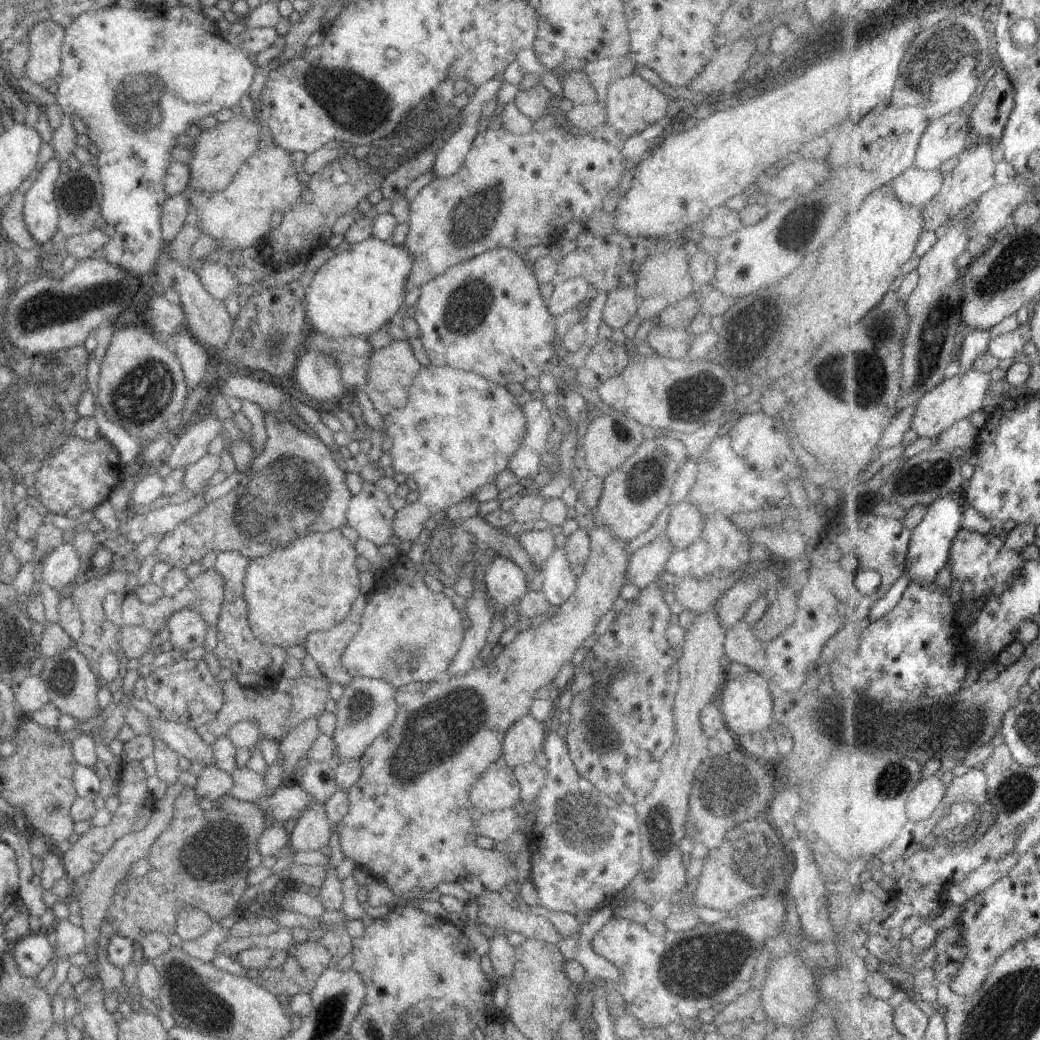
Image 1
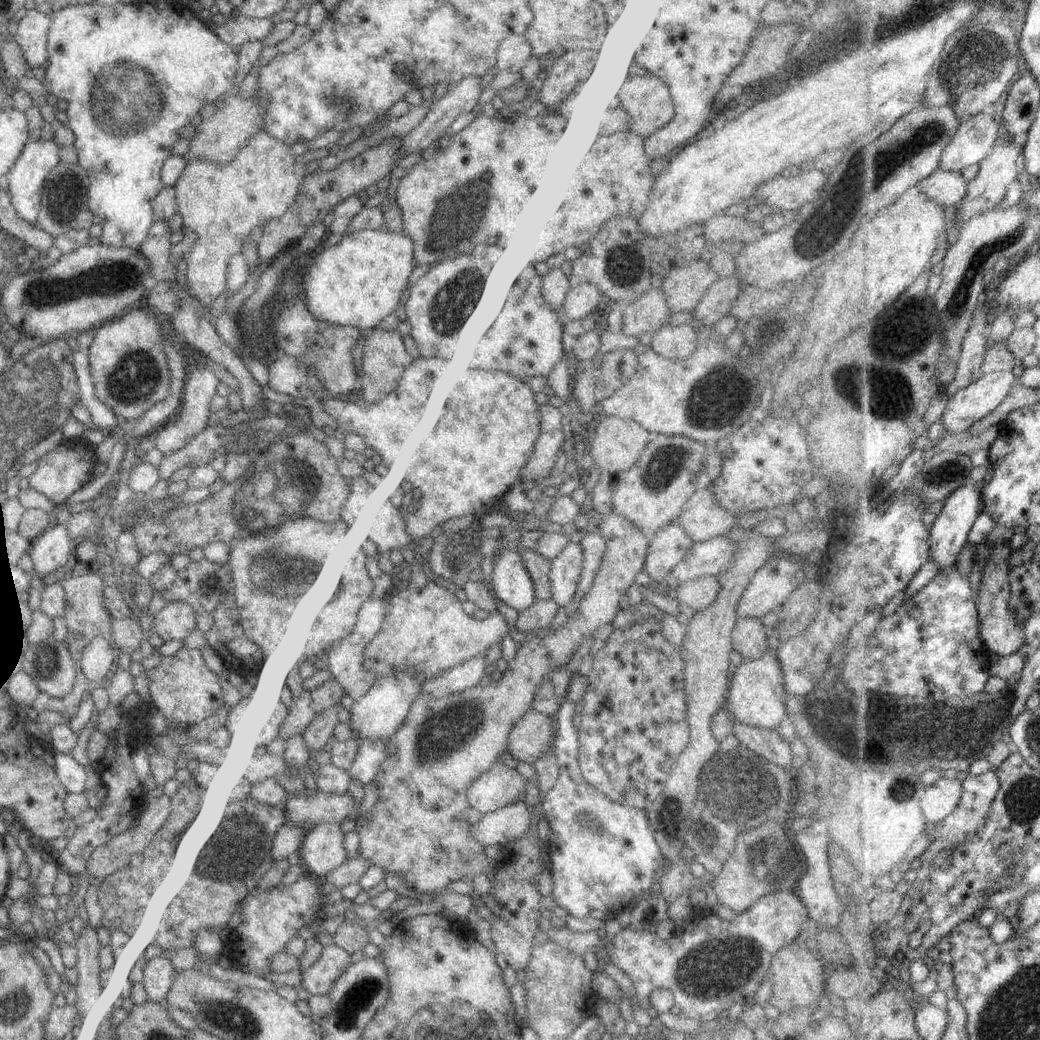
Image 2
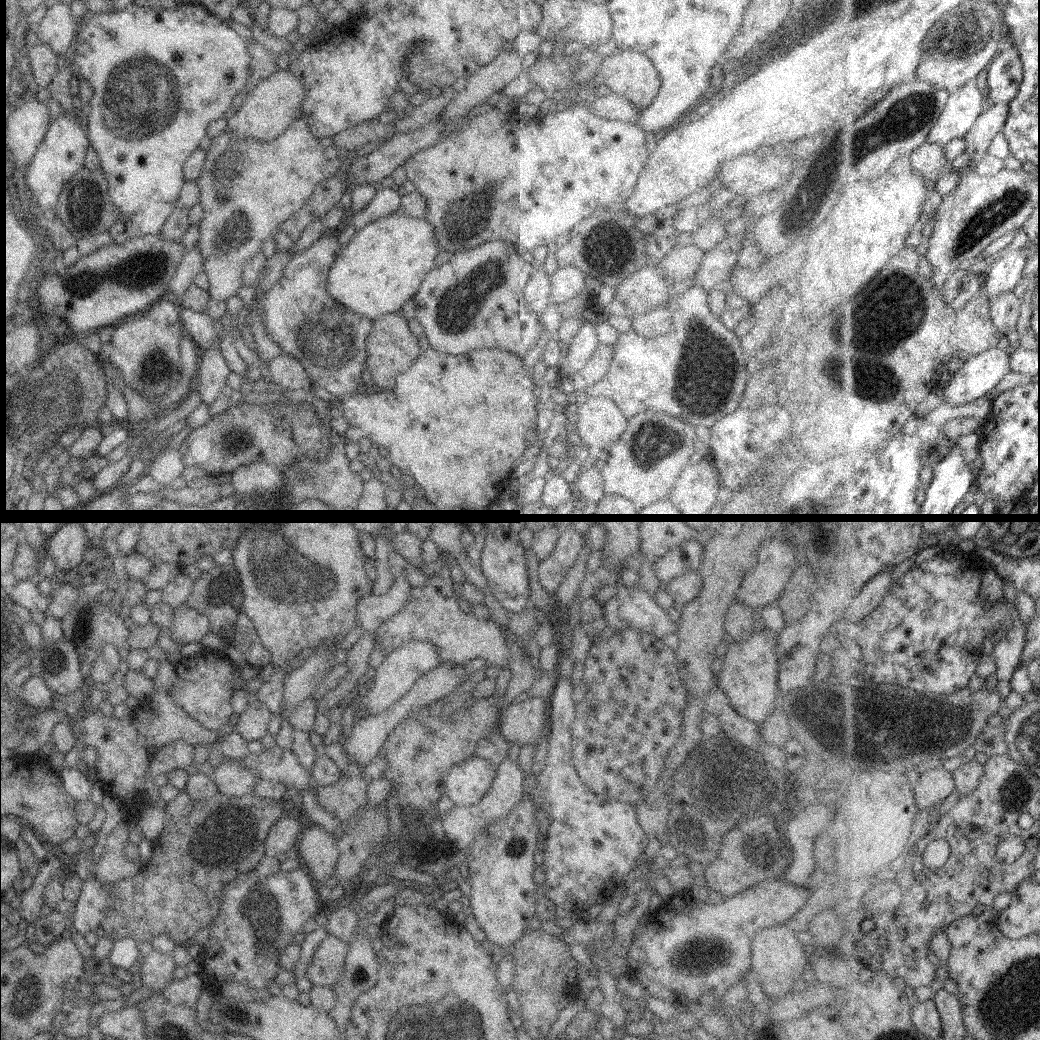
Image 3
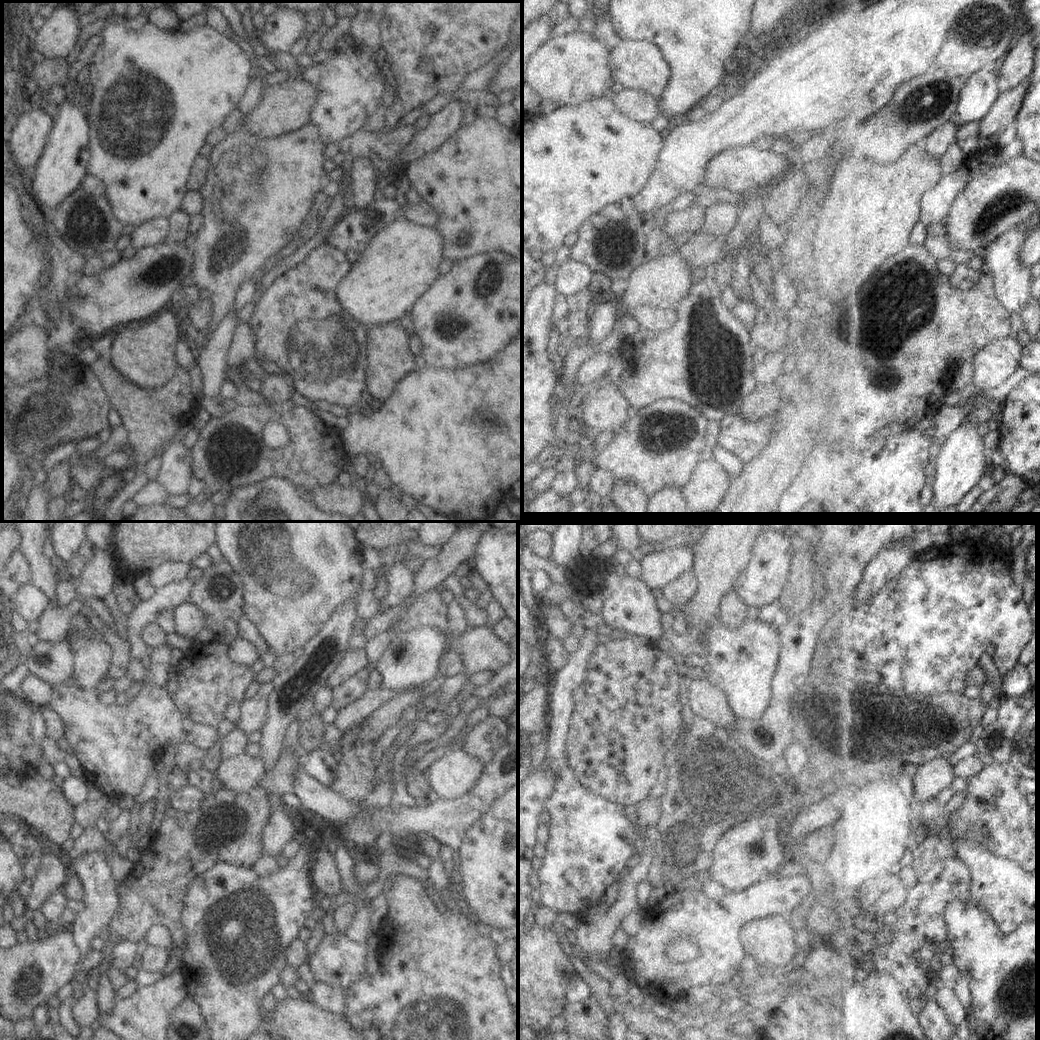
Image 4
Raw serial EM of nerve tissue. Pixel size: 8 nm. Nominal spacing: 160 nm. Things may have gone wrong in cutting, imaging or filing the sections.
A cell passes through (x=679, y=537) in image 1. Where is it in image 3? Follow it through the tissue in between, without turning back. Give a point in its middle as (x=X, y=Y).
(x=695, y=494)

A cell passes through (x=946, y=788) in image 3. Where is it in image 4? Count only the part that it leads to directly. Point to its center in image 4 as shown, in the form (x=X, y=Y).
(x=938, y=775)

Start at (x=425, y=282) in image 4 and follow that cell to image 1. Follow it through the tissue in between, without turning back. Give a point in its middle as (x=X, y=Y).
(x=356, y=292)

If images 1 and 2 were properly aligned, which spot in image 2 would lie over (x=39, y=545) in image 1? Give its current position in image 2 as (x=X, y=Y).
(x=27, y=538)

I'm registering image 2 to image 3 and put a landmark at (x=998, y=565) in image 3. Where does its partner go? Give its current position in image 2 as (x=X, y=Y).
(x=1013, y=570)

